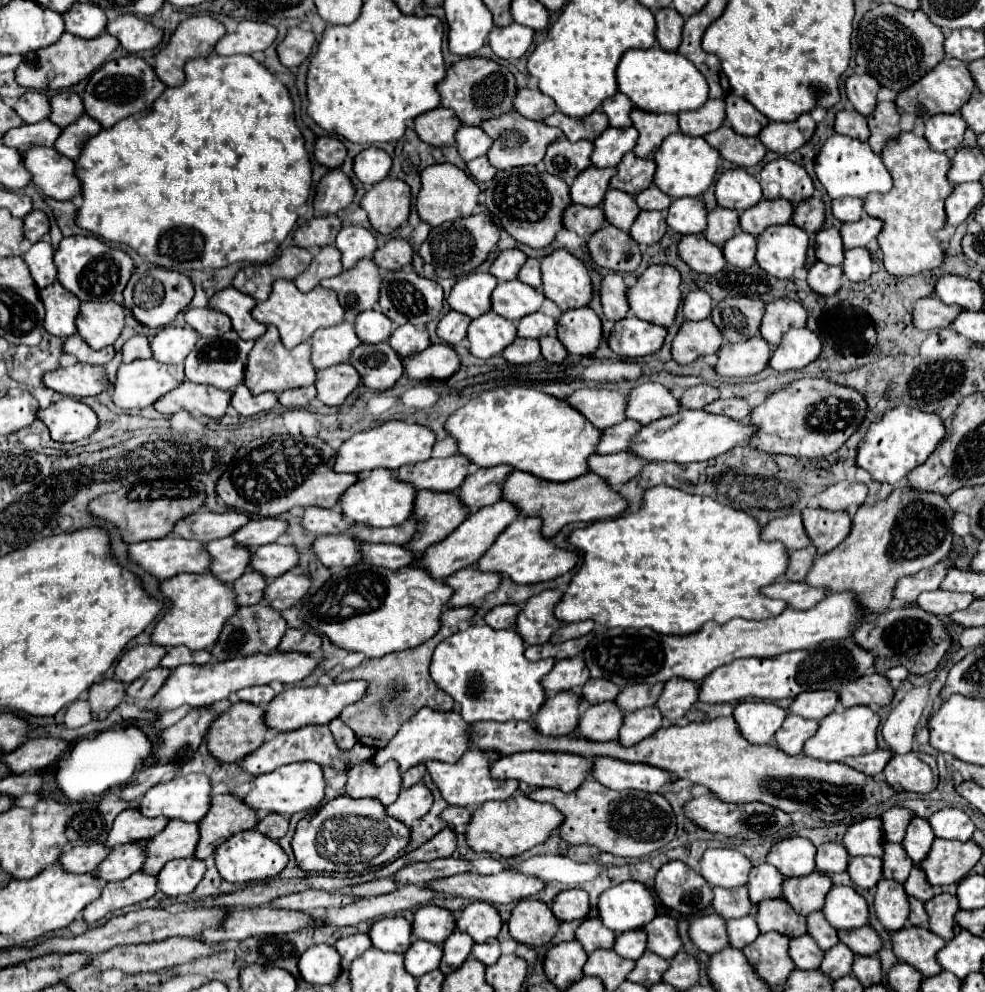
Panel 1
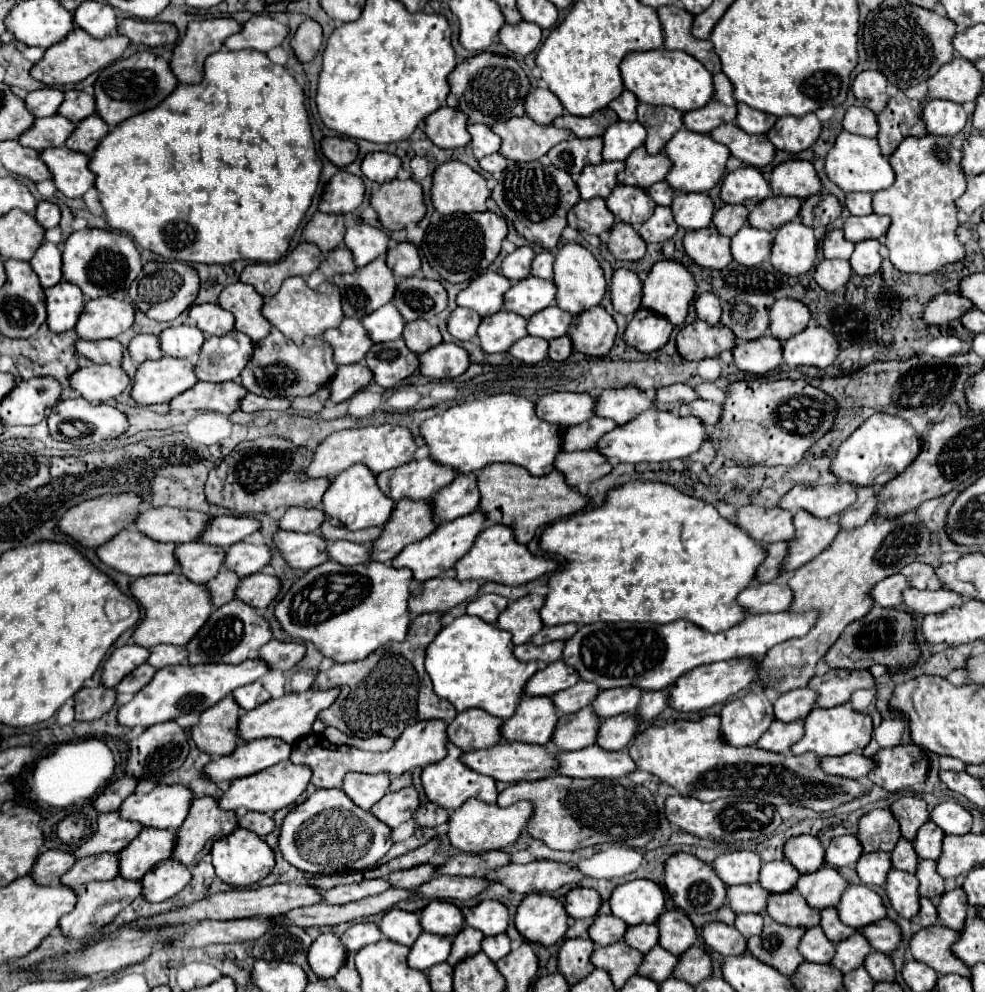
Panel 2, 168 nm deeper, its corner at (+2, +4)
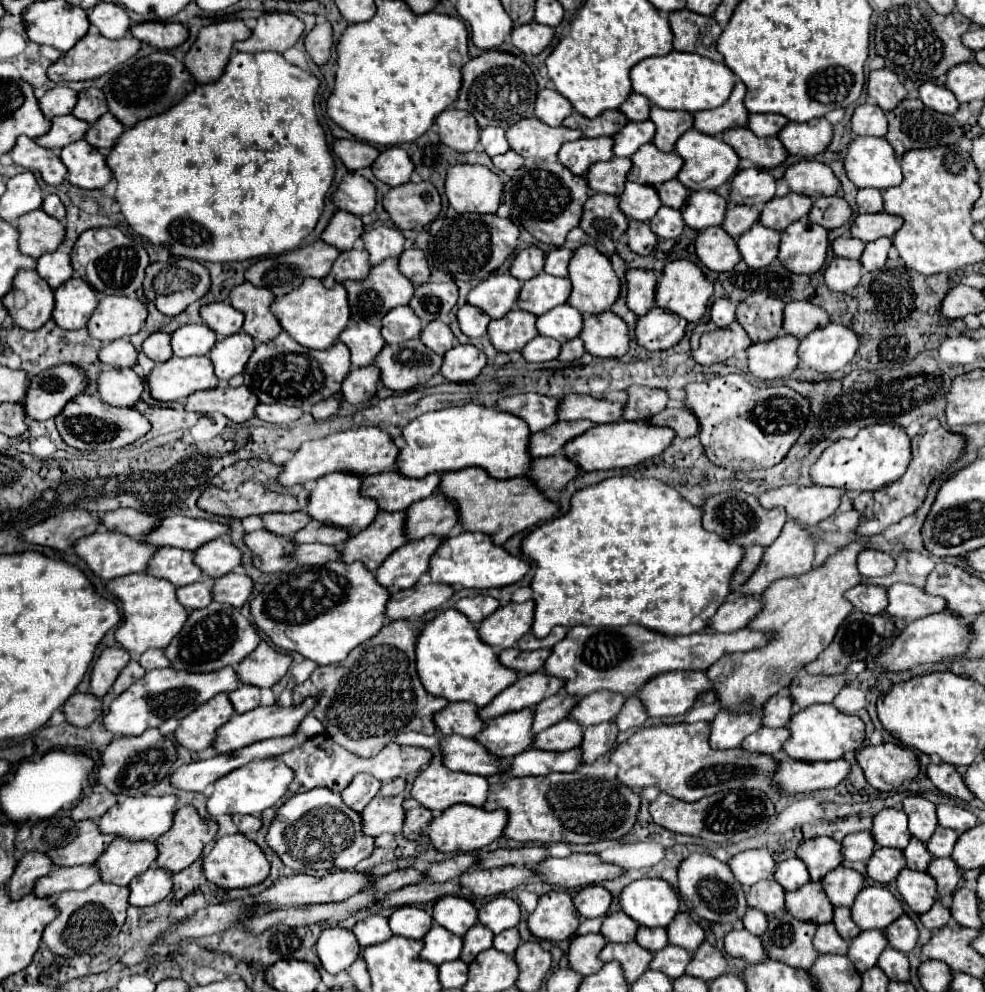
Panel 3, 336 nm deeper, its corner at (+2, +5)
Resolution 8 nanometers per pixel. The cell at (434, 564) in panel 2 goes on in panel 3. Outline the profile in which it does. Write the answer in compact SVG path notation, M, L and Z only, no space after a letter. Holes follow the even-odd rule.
M422 538L422 542L406 542L394 550L376 570L376 582L384 588L412 588L428 570L430 554L440 546L440 538Z

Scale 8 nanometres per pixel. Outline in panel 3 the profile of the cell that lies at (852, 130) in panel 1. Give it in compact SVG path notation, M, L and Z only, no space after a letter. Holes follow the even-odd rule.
M860 104L852 116L852 132L856 136L884 136L888 132L884 110L876 104Z

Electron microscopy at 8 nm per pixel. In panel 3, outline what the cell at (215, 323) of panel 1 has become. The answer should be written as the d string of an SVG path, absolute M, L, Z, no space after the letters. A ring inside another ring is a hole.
M214 302L208 306L202 306L200 316L204 324L208 324L218 336L230 336L242 330L244 324L244 314L234 310L226 302Z

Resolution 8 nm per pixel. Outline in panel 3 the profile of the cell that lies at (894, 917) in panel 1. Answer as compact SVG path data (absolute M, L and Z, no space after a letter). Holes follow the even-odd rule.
M904 868L896 880L904 902L918 914L924 914L938 900L936 882L928 872Z

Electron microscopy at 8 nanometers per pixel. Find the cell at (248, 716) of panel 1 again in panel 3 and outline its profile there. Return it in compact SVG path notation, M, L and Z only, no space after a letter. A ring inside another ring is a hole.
M218 694L218 698L212 698L212 702L206 702L206 706L198 706L194 714L182 718L178 728L174 730L174 738L188 750L206 750L214 742L216 728L220 728L232 716L232 712L234 710L228 694Z

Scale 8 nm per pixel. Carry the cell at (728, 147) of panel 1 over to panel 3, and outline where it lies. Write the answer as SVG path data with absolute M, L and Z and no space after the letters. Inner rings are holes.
M746 126L726 130L722 134L722 140L730 144L740 158L748 158L758 168L776 168L788 156L778 138L758 138Z

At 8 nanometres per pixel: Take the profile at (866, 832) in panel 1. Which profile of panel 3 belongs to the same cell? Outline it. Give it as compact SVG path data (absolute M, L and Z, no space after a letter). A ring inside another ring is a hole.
M886 808L874 816L872 834L878 846L890 846L900 850L904 850L912 838L904 810L896 808Z

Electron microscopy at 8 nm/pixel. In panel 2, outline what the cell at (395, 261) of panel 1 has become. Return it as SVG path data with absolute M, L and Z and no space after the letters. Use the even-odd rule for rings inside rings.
M408 241L396 243L386 251L386 265L392 269L396 279L410 277L420 269L418 249Z

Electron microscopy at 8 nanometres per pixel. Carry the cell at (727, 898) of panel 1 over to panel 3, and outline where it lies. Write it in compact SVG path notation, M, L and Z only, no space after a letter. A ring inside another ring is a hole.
M762 880L748 890L746 900L752 908L758 908L766 914L776 914L776 912L784 910L784 894L786 894L786 890L782 890L782 886L778 886L778 882Z

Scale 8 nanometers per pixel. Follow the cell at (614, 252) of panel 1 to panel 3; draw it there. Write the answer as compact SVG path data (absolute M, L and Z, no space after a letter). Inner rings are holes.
M632 220L626 236L628 236L628 246L632 248L632 252L642 254L642 256L650 254L658 244L658 236L650 230L648 222Z

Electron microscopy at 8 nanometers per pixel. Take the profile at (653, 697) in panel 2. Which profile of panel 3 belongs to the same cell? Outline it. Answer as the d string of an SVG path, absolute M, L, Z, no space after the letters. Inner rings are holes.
M630 696L630 698L626 698L622 710L616 714L614 724L618 726L620 732L624 732L628 728L640 728L646 722L646 718L648 716L646 716L646 710L642 708L640 700L634 698L634 696Z

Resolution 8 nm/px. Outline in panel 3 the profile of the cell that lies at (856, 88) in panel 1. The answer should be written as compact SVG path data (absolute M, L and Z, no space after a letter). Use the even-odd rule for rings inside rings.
M874 70L868 76L868 96L874 98L884 112L890 112L906 98L906 88L890 70Z

